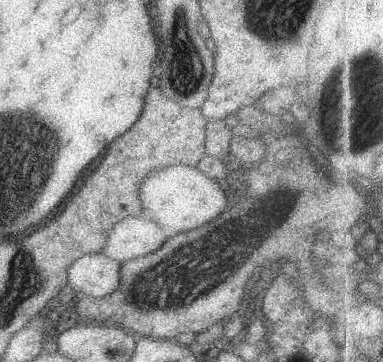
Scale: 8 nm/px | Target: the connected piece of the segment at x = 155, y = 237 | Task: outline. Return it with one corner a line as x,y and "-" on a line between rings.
125,218
119,220
107,234
107,244
101,248
101,254
115,258
117,262
133,260
157,250
163,244
165,236
155,224
145,218

